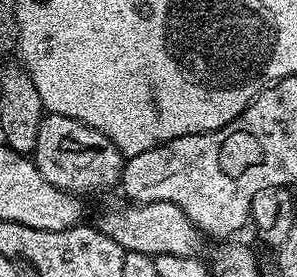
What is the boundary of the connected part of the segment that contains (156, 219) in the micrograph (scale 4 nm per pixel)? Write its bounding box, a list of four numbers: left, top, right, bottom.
[98,203,201,258]

